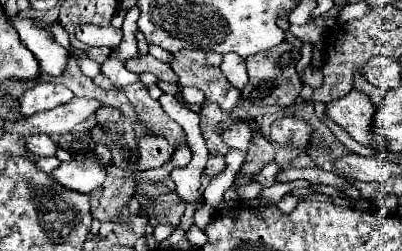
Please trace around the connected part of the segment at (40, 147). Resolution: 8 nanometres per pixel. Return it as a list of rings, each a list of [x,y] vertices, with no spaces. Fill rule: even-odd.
[[[45,134],[25,138],[25,146],[39,156],[55,156],[55,152],[57,152],[57,144]]]

